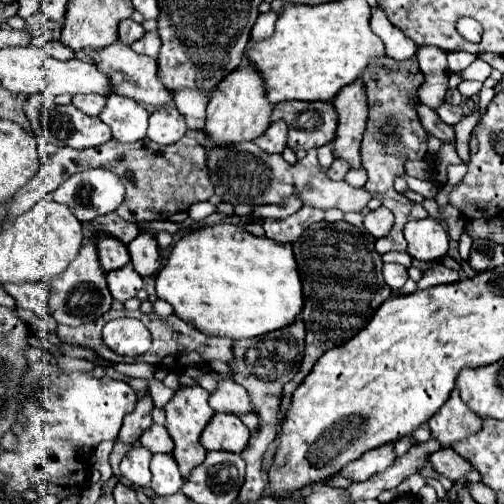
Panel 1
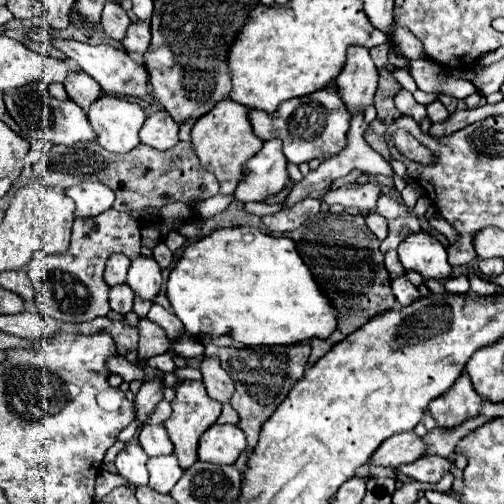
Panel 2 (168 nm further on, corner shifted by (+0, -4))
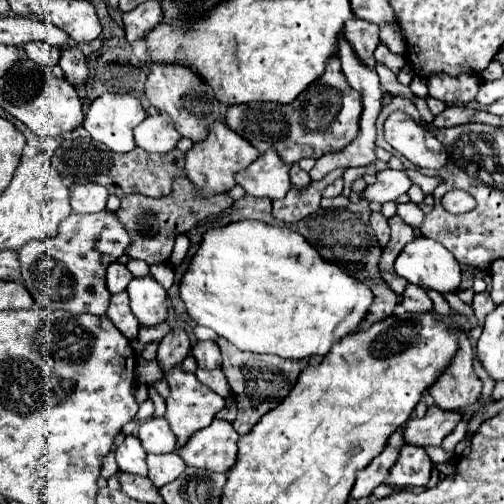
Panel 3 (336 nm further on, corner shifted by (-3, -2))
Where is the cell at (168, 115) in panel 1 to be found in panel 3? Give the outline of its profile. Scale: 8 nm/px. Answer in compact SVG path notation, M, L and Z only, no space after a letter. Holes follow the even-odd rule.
M156 114L144 118L134 130L136 144L148 152L170 152L176 148L176 142L182 138L180 132L174 128L172 118L168 114Z

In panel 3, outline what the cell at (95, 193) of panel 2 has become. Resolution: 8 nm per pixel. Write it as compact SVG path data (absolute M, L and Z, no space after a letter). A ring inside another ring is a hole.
M72 184L70 206L74 212L102 212L110 192L100 184Z

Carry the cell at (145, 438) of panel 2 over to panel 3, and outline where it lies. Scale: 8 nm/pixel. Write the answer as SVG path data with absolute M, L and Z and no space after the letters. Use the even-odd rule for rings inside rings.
M150 418L138 428L138 438L146 452L168 454L176 450L176 438L164 418Z

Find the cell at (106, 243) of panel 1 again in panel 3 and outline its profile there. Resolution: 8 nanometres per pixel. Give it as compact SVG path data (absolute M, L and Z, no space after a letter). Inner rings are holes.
M112 262L112 264L108 266L106 286L108 286L108 290L110 290L112 294L126 290L126 286L128 286L130 280L132 280L132 272L128 270L126 264L122 264L122 262Z

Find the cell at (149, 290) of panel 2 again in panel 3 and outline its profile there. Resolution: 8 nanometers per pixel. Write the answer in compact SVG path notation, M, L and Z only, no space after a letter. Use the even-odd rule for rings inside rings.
M150 274L132 278L126 292L130 294L130 306L142 326L154 326L168 318L168 296L160 282Z

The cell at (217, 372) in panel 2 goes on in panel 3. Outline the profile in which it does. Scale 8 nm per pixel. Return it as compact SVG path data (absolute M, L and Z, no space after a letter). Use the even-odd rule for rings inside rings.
M206 340L206 342L198 342L192 350L192 356L198 362L198 368L202 370L216 370L222 368L222 354L216 342Z

